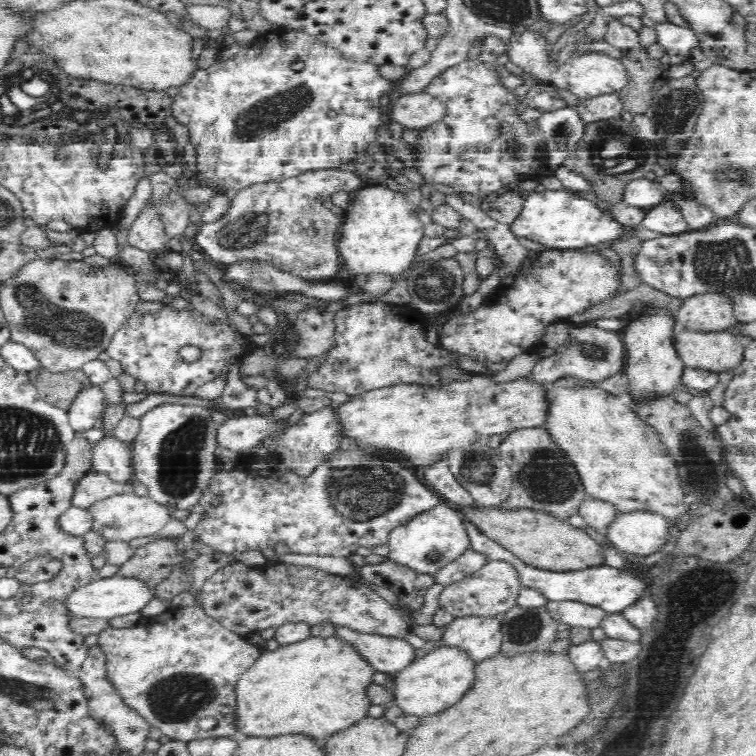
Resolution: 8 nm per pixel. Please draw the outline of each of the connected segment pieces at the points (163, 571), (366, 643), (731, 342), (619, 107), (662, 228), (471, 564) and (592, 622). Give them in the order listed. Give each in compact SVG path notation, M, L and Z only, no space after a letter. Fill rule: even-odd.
M164 537L140 548L121 566L117 574L138 577L158 585L168 577L174 565L184 560L176 551L176 541L172 537Z
M337 626L334 632L356 644L380 672L397 674L418 658L416 648L405 639L361 634L346 626Z
M678 331L677 351L685 366L714 374L734 372L745 359L746 340L730 331L710 334Z
M607 92L596 96L578 98L573 110L584 123L600 119L617 118L623 110L623 102L617 92Z
M668 201L645 210L645 215L642 226L658 234L678 234L690 229L683 215Z
M470 546L435 574L436 582L445 586L456 582L472 574L476 569L482 568L488 559L486 553L478 552L474 547Z
M549 600L546 607L555 620L571 627L599 628L609 616L608 610L604 607L580 600Z

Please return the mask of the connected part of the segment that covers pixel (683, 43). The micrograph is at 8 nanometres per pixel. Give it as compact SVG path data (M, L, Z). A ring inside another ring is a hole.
M668 20L656 21L653 28L656 30L658 44L666 51L690 54L697 46L697 34L692 28L684 28Z

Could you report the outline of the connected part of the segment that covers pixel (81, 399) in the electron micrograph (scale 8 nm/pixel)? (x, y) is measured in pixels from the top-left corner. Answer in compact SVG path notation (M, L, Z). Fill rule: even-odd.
M91 385L83 389L68 406L67 415L72 430L77 435L92 430L96 422L102 420L105 405L106 400L99 386Z

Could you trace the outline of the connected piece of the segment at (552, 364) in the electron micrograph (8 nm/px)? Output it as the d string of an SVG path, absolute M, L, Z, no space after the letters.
M572 323L566 328L566 334L568 334L568 341L553 348L554 352L549 356L541 358L528 375L552 386L566 376L597 381L608 378L624 368L625 347L619 332L604 330L588 323Z

